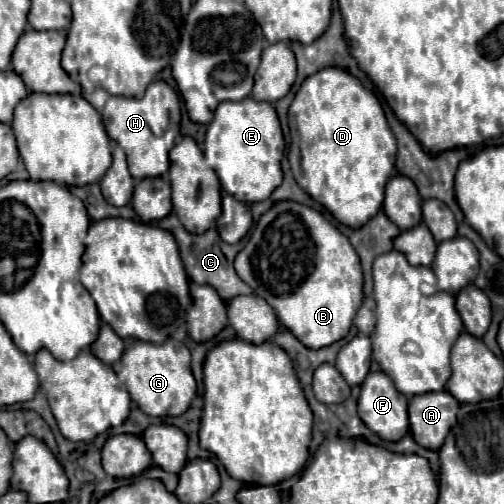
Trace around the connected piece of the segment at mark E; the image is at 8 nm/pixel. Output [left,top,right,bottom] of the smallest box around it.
[205,96,285,204]

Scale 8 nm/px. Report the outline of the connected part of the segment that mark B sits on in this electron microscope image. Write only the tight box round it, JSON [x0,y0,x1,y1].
[235,200,363,350]

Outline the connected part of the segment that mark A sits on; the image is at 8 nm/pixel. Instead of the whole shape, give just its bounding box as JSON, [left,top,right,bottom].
[409,392,459,450]

